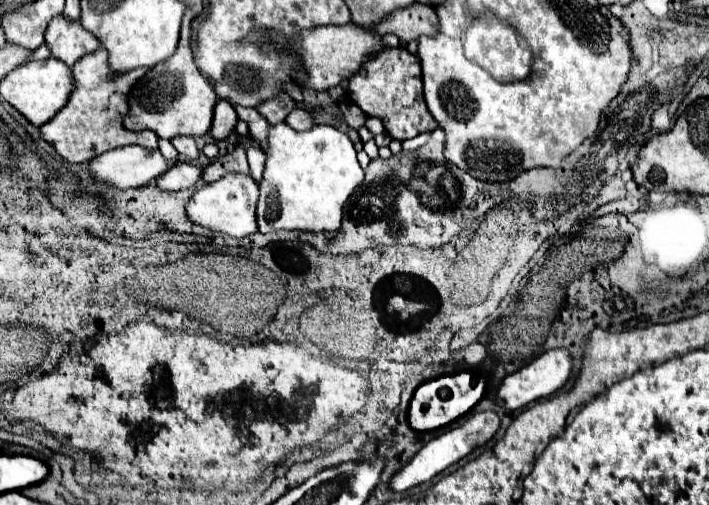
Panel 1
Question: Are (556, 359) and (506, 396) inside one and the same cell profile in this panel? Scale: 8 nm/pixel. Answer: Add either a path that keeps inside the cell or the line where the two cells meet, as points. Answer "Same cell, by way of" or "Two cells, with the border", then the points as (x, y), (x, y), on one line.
Same cell, by way of (538, 387)

